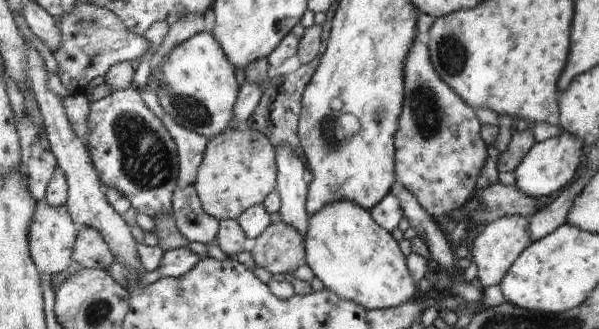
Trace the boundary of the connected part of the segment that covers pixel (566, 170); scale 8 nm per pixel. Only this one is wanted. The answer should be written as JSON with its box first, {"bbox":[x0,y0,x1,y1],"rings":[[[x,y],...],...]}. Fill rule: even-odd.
{"bbox":[514,130,581,199],"rings":[[[563,130],[560,134],[540,143],[535,143],[521,160],[521,164],[514,170],[516,187],[519,187],[527,196],[534,199],[541,196],[551,196],[565,188],[565,184],[575,176],[579,168],[579,154],[581,154],[581,139]]]}

